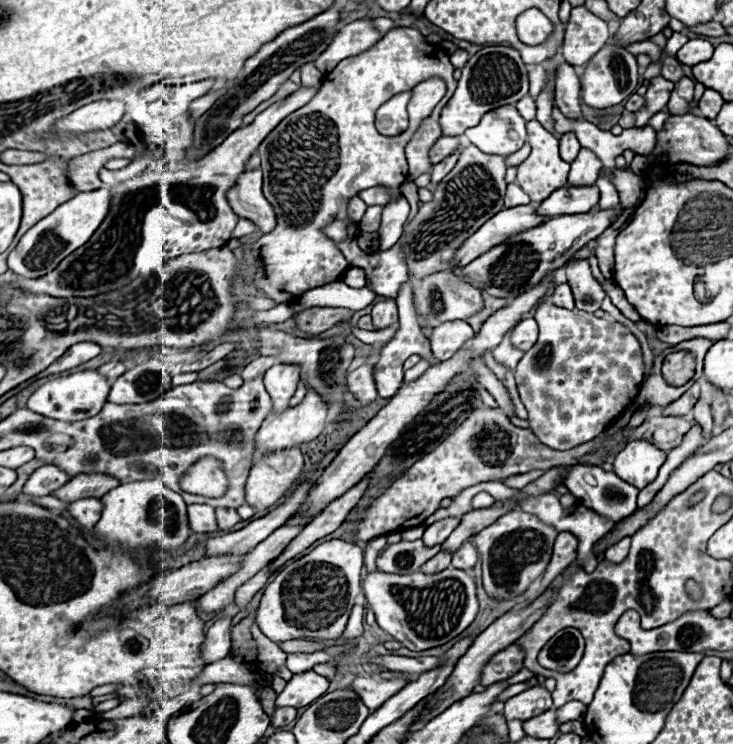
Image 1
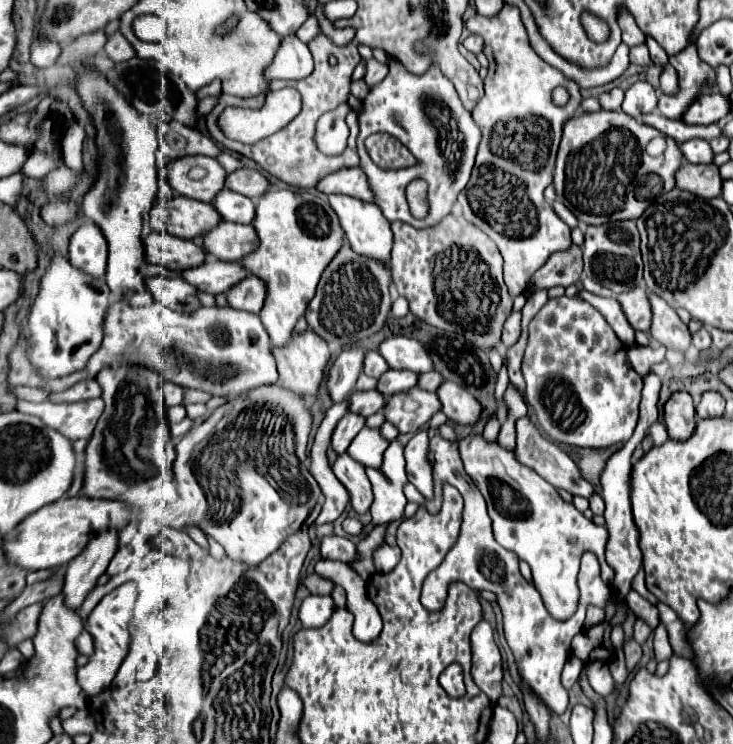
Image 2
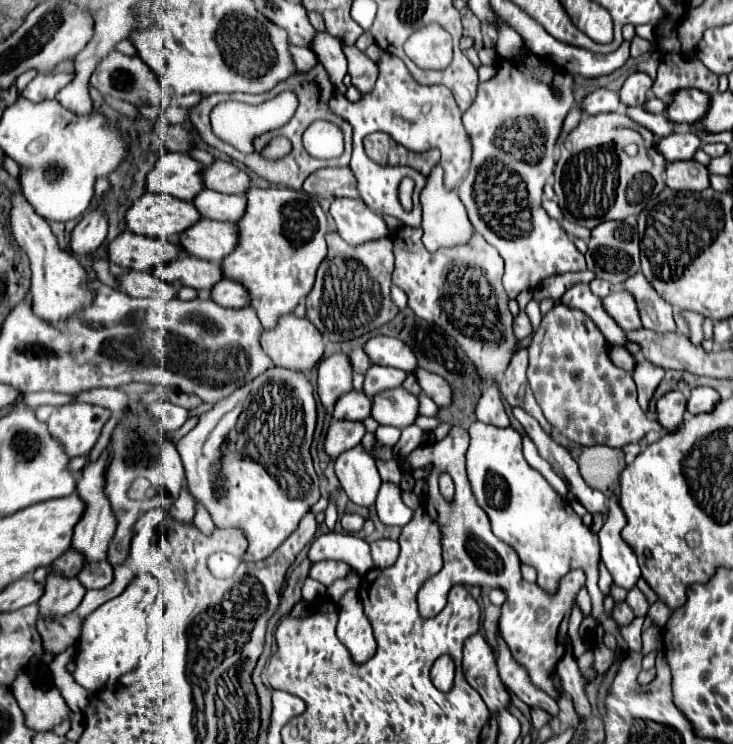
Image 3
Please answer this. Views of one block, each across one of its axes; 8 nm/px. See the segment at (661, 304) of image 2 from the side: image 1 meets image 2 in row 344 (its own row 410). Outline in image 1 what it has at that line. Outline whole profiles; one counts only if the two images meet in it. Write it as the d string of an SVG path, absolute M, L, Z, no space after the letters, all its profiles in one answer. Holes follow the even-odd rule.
M696 382L688 392L684 392L678 400L674 400L672 404L668 404L664 410L662 410L662 416L686 416L694 404L698 402L700 398L700 384Z

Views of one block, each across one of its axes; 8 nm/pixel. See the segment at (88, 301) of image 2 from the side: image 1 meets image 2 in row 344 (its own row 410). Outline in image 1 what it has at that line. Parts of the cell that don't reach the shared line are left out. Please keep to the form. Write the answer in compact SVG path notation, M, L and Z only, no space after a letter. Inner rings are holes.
M84 370L84 372L74 372L70 376L60 376L54 380L48 380L40 388L36 388L30 398L26 408L34 410L46 418L54 420L64 420L64 422L78 422L92 418L102 410L106 404L106 396L110 392L110 382L98 374L98 370Z

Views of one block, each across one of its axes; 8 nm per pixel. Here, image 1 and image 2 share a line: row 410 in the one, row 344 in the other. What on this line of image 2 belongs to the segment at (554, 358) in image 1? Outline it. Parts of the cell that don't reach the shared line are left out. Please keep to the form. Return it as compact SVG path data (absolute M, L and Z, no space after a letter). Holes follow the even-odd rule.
M554 298L534 316L530 322L530 338L522 362L522 374L526 378L526 398L530 408L544 428L544 432L554 440L580 448L608 448L612 444L628 442L638 422L638 404L642 390L642 376L630 370L626 362L626 348L618 342L618 336L608 326L608 322L590 304L580 302L580 298Z

